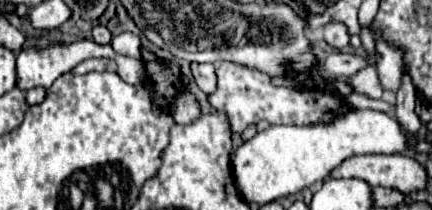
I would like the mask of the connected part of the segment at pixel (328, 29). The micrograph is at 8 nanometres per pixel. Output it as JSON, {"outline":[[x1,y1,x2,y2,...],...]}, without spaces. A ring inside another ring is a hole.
{"outline":[[328,22,324,26,324,38,334,48,346,48,350,44,348,28,344,24,340,24,340,22]]}

